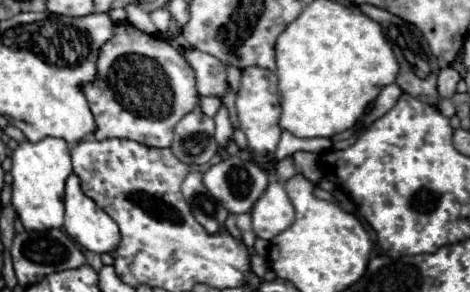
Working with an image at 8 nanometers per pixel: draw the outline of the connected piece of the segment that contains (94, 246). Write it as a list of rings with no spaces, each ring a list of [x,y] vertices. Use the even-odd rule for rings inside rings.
[[[76,174],[66,178],[66,222],[64,230],[86,250],[104,254],[120,242],[118,224],[82,192],[82,182]]]

